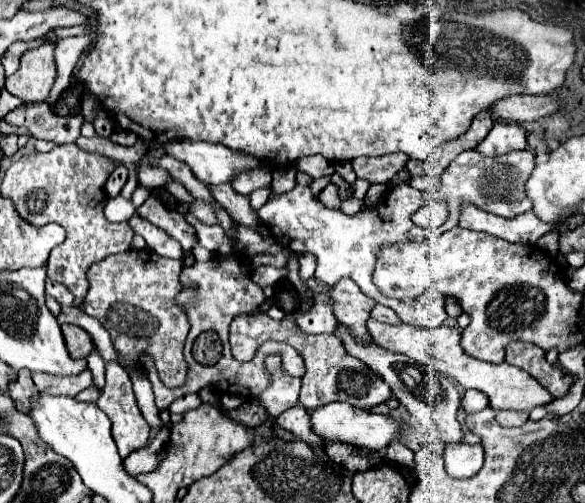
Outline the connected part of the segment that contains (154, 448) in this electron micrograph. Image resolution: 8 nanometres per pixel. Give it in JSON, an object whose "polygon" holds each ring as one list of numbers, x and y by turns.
{"polygon":[[164,425,162,431,156,435,156,439,154,439,150,445,146,445,146,447,130,453,130,455,124,459,124,469,126,469,128,473,132,473,134,477,136,477,136,475,142,475,142,473,152,473,152,471,156,471,158,465,160,465,160,463,164,461,164,457,166,457,166,447,168,447,168,443,170,443,170,425]]}

